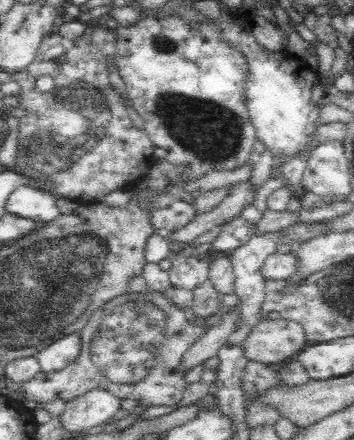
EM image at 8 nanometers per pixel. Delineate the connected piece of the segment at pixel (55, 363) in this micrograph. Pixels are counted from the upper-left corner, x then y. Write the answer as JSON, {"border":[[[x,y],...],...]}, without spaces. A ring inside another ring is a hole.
{"border":[[[77,331],[55,340],[45,350],[40,350],[35,357],[42,372],[49,373],[69,366],[79,356],[80,350],[80,331]]]}

